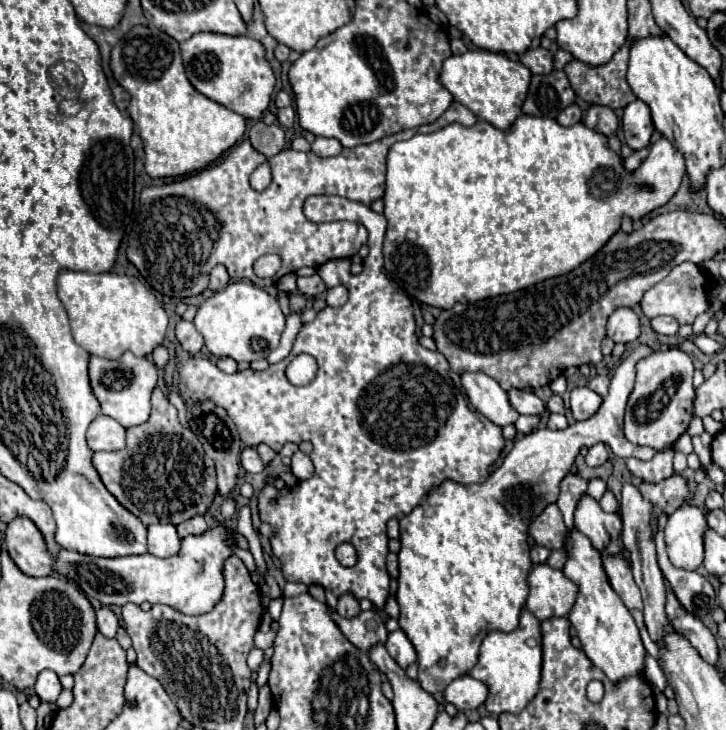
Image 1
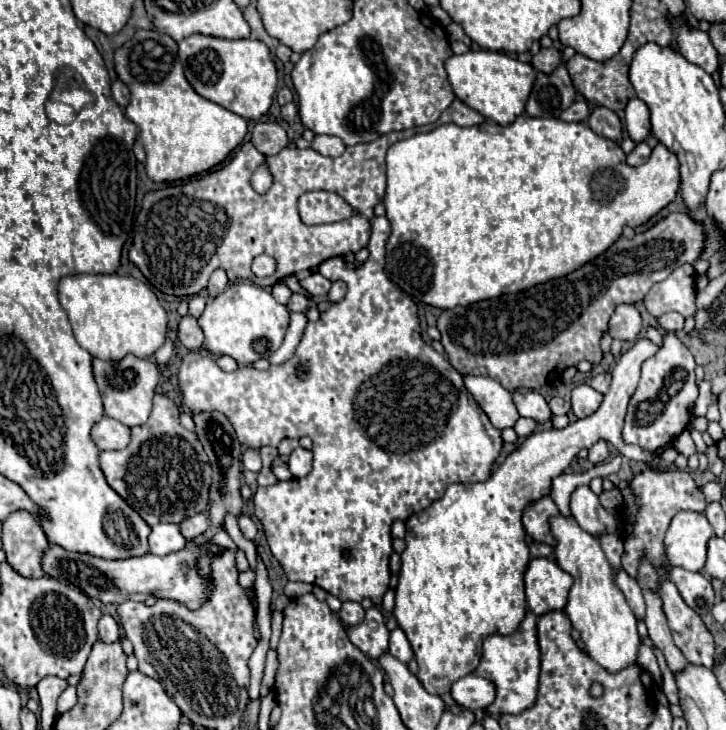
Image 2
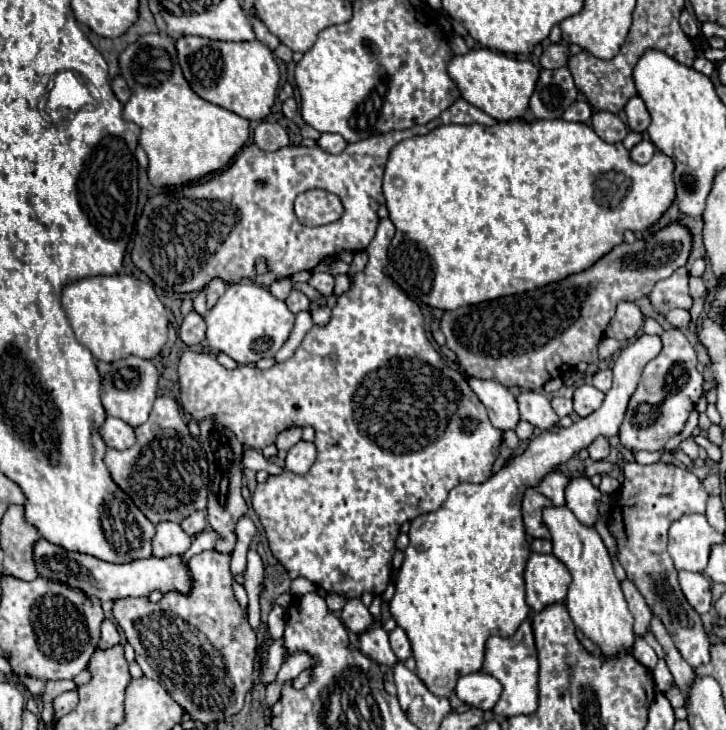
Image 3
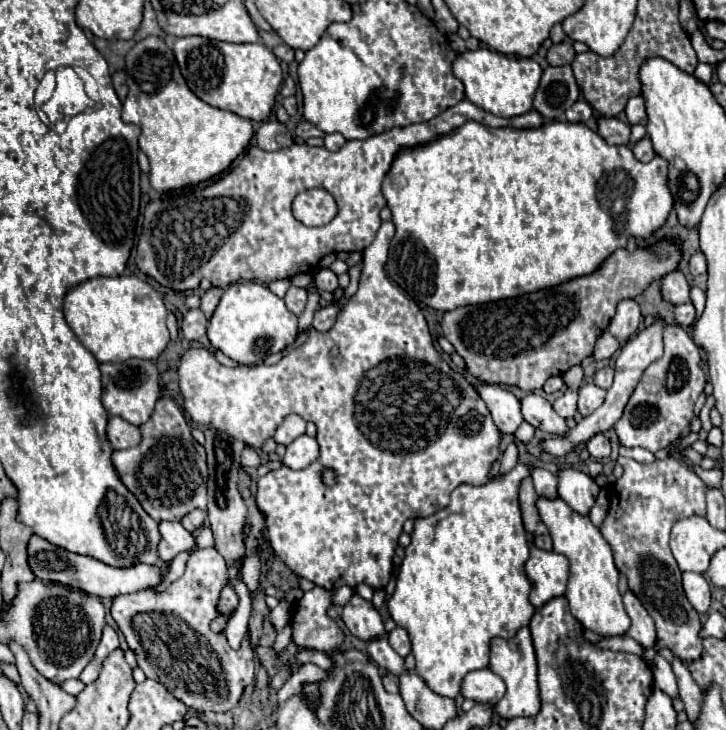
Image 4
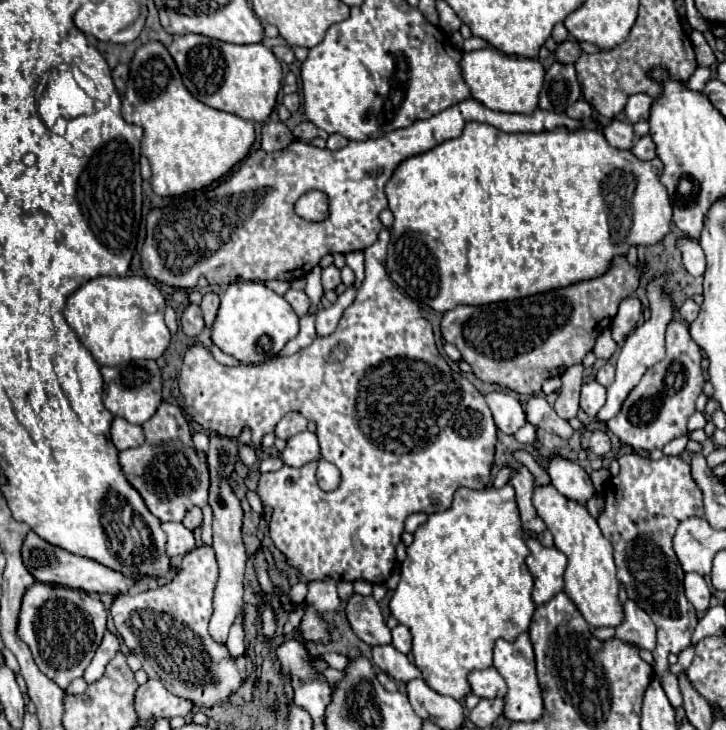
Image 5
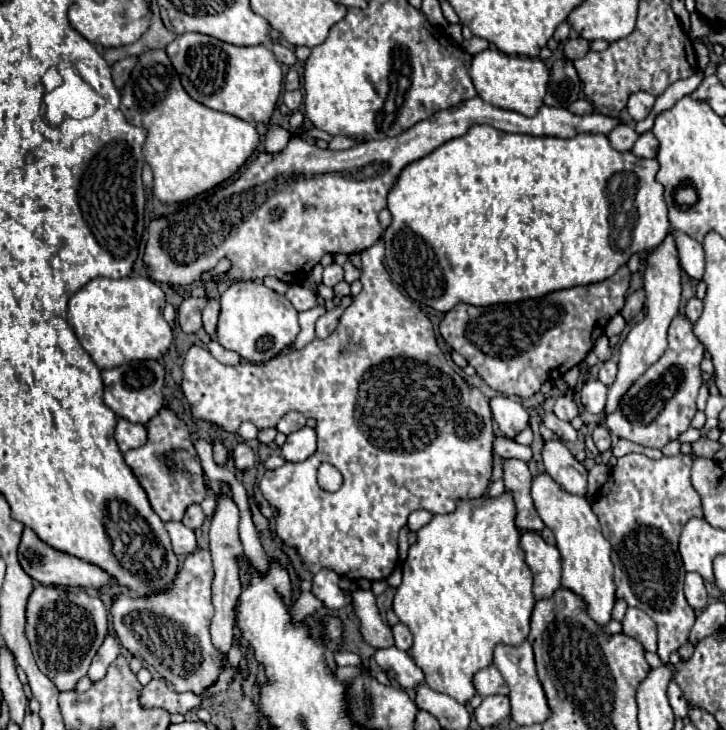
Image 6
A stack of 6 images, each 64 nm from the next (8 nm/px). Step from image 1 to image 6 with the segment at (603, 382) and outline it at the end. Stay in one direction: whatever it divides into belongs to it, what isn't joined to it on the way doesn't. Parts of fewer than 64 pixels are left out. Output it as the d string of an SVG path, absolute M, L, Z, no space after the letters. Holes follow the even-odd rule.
M612 360L604 362L604 366L600 368L600 374L598 374L598 380L606 386L610 386L616 380L616 364Z

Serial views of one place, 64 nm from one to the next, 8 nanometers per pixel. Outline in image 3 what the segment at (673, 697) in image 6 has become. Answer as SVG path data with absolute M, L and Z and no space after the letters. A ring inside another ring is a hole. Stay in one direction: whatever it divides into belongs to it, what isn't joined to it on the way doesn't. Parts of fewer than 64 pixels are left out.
M628 462L624 466L624 482L620 486L620 494L616 496L618 498L612 508L610 532L618 540L618 558L626 570L628 580L640 588L650 610L662 618L682 658L692 668L708 664L710 636L706 634L700 616L686 602L678 586L678 572L670 554L666 552L670 524L684 514L704 514L708 494L702 482L684 466L660 462L642 466L638 462ZM660 660L656 664L656 668L652 670L652 676L654 676L654 682L656 682L658 690L662 690L662 692L666 692L672 686L672 682L674 682L672 674L670 674L670 670L668 670L668 666L666 666L664 660Z

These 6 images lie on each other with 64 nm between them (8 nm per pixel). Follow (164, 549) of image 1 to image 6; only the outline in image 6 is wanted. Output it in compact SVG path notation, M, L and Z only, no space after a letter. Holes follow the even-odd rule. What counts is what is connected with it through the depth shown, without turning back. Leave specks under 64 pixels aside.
M166 522L166 530L170 534L172 540L172 550L176 556L186 556L192 554L198 546L196 546L196 536L194 530L186 528L182 522Z

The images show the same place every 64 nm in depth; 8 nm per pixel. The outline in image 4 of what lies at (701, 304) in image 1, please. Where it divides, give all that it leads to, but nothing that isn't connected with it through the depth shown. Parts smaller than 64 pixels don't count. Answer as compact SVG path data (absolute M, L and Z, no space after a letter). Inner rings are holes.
M680 270L670 272L670 274L662 280L660 292L662 292L662 298L664 298L666 302L674 304L674 306L690 302L690 298L688 298L688 282L686 282L686 278L684 278L684 274L682 274Z

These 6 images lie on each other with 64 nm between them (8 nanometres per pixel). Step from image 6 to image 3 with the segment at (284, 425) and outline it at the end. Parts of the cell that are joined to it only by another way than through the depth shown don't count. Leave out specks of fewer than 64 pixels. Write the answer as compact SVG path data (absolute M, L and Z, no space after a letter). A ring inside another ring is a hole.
M288 428L288 430L280 432L280 436L276 440L276 446L278 446L278 450L288 452L300 438L302 438L302 428Z

